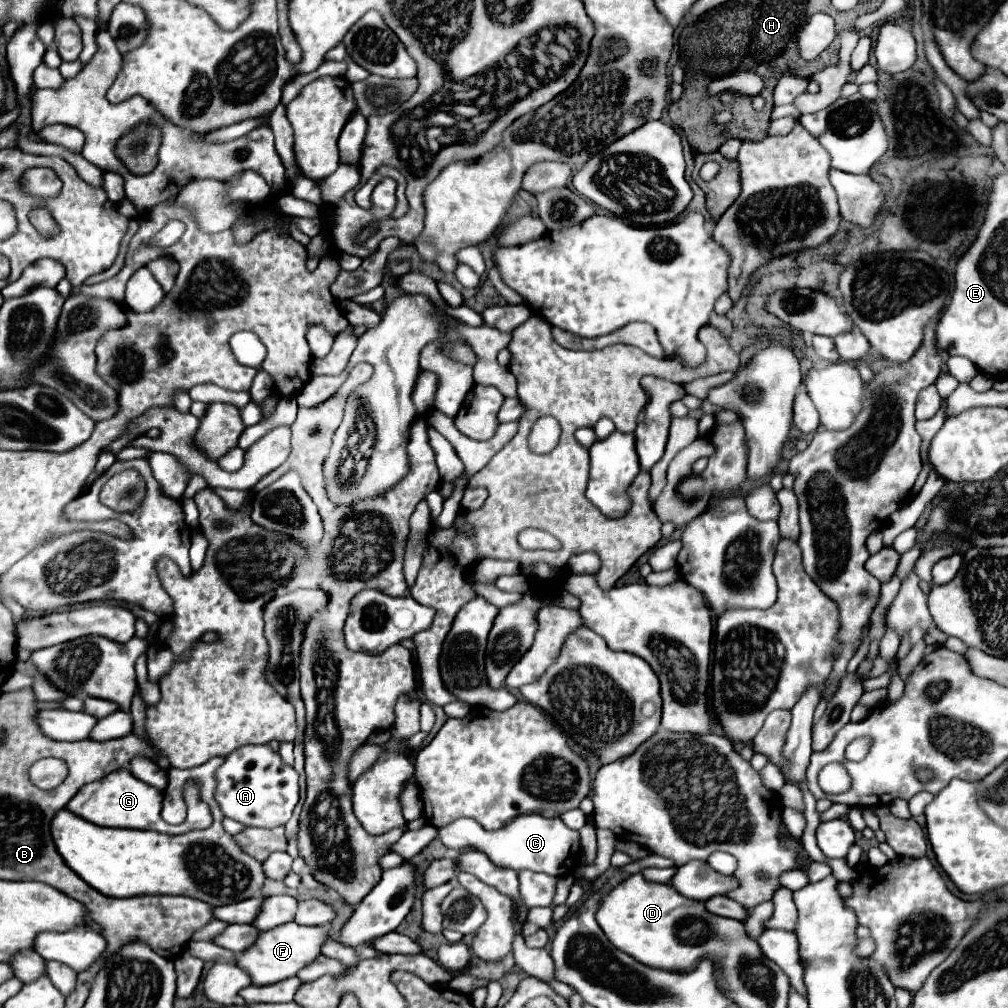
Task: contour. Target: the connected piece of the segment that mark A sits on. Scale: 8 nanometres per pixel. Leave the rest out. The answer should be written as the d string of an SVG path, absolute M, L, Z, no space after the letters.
M269 745L239 747L225 757L225 763L217 769L217 803L225 817L231 817L247 827L273 829L285 825L291 819L291 813L299 801L297 771L285 767L279 753Z

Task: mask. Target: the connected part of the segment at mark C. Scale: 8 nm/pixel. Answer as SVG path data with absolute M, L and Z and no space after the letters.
M521 815L507 823L505 827L497 831L485 831L477 821L473 819L457 819L449 823L447 827L437 829L439 839L445 847L463 851L463 849L477 849L485 853L497 867L513 869L513 871L537 871L547 873L555 877L569 875L575 867L577 855L581 853L579 847L579 831L569 829L561 819L547 819L541 815Z

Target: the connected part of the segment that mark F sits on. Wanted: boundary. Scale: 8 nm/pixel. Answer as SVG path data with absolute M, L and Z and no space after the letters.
M285 923L281 927L269 929L261 933L261 939L249 949L237 955L237 965L243 967L255 985L271 985L279 983L283 979L295 977L299 969L307 967L321 955L321 947L329 941L329 929L327 927L307 927L297 923Z

